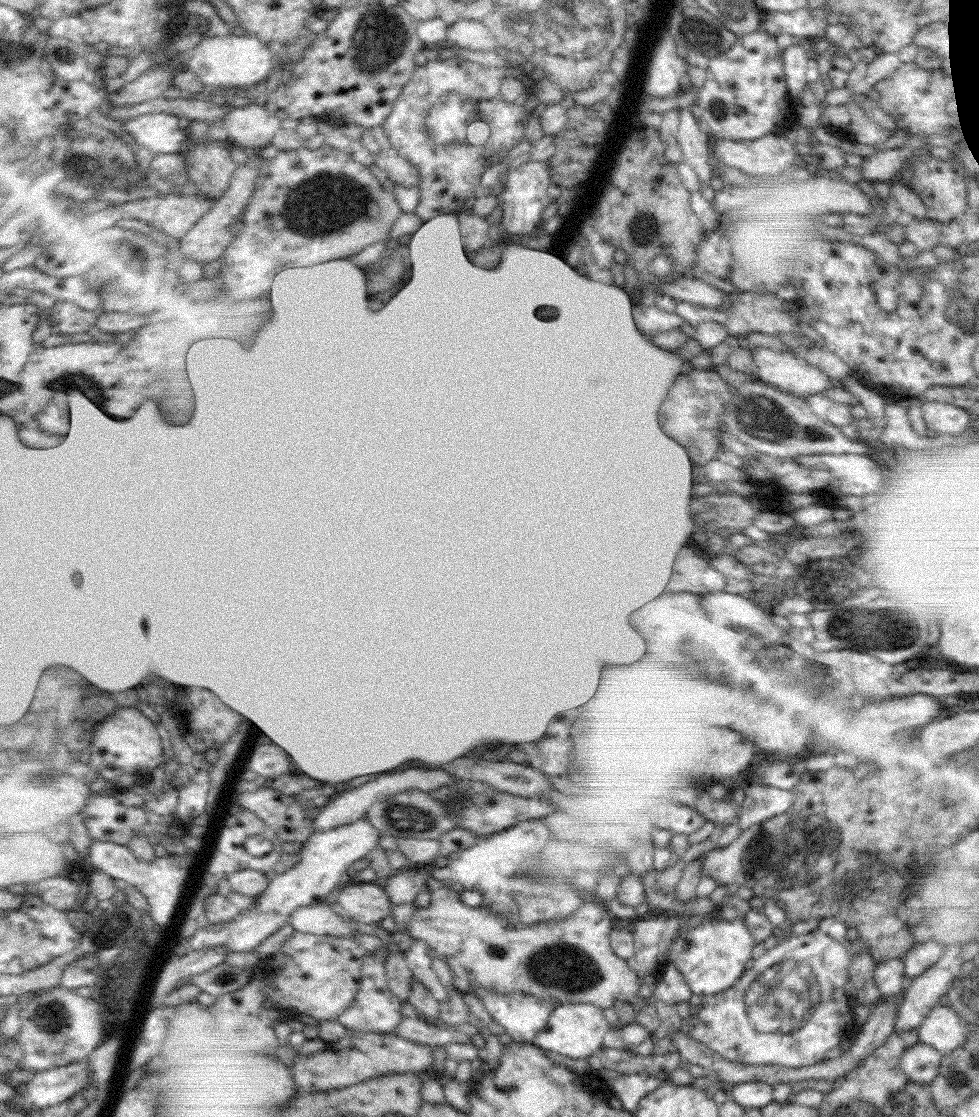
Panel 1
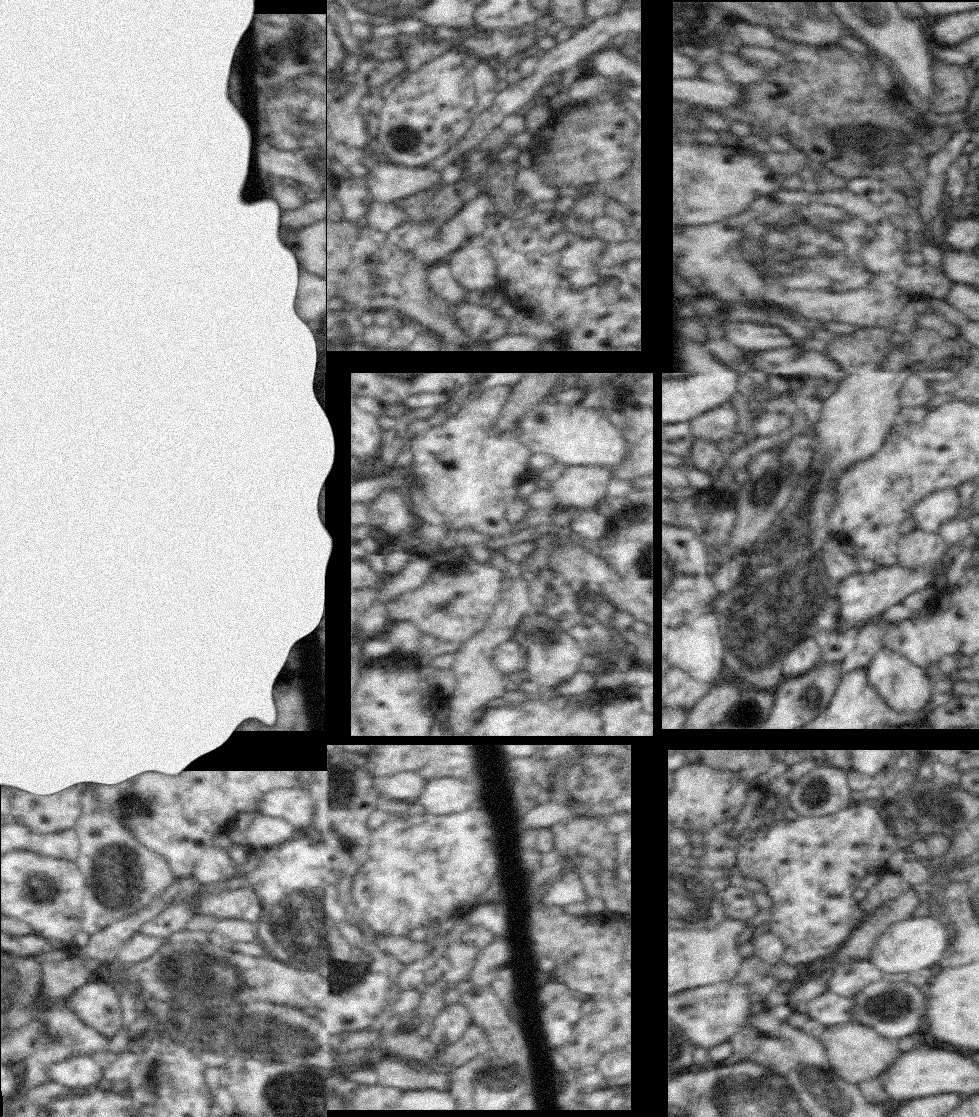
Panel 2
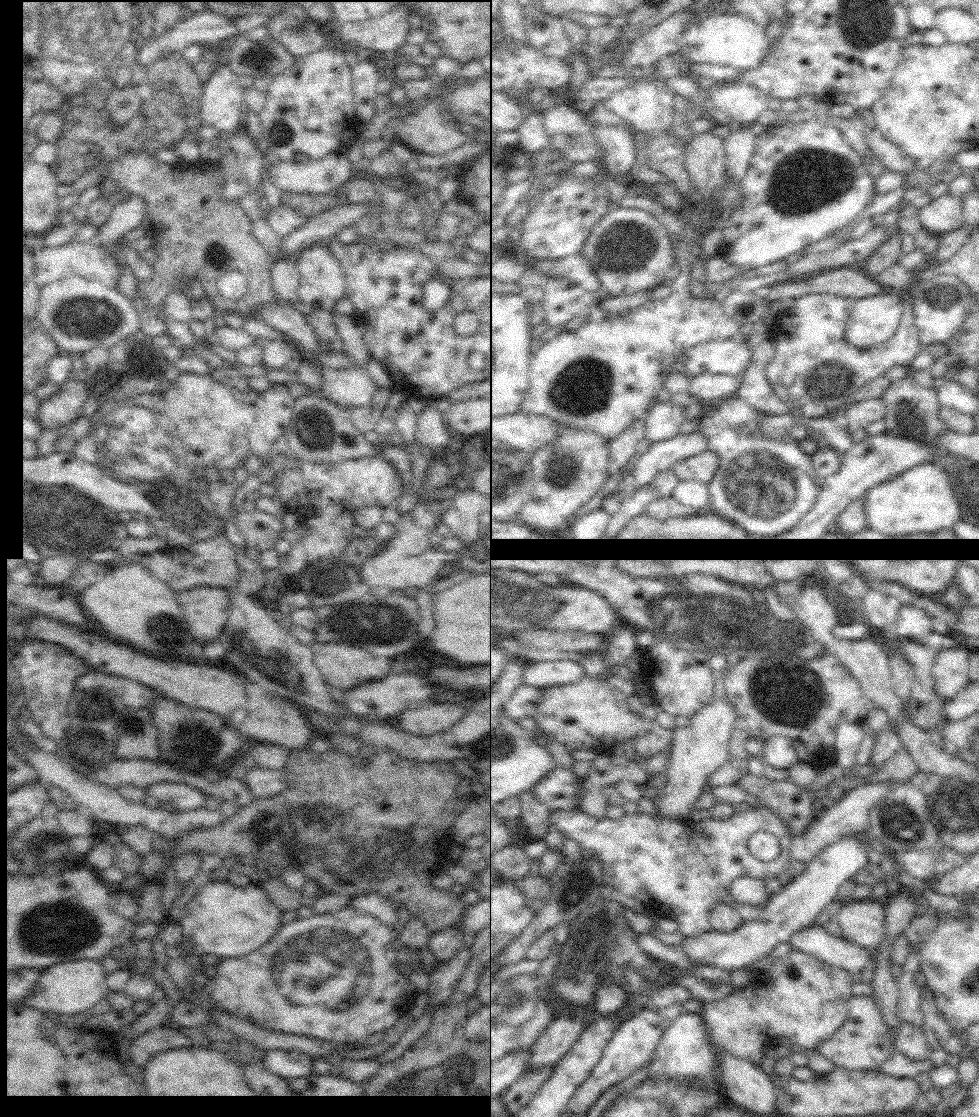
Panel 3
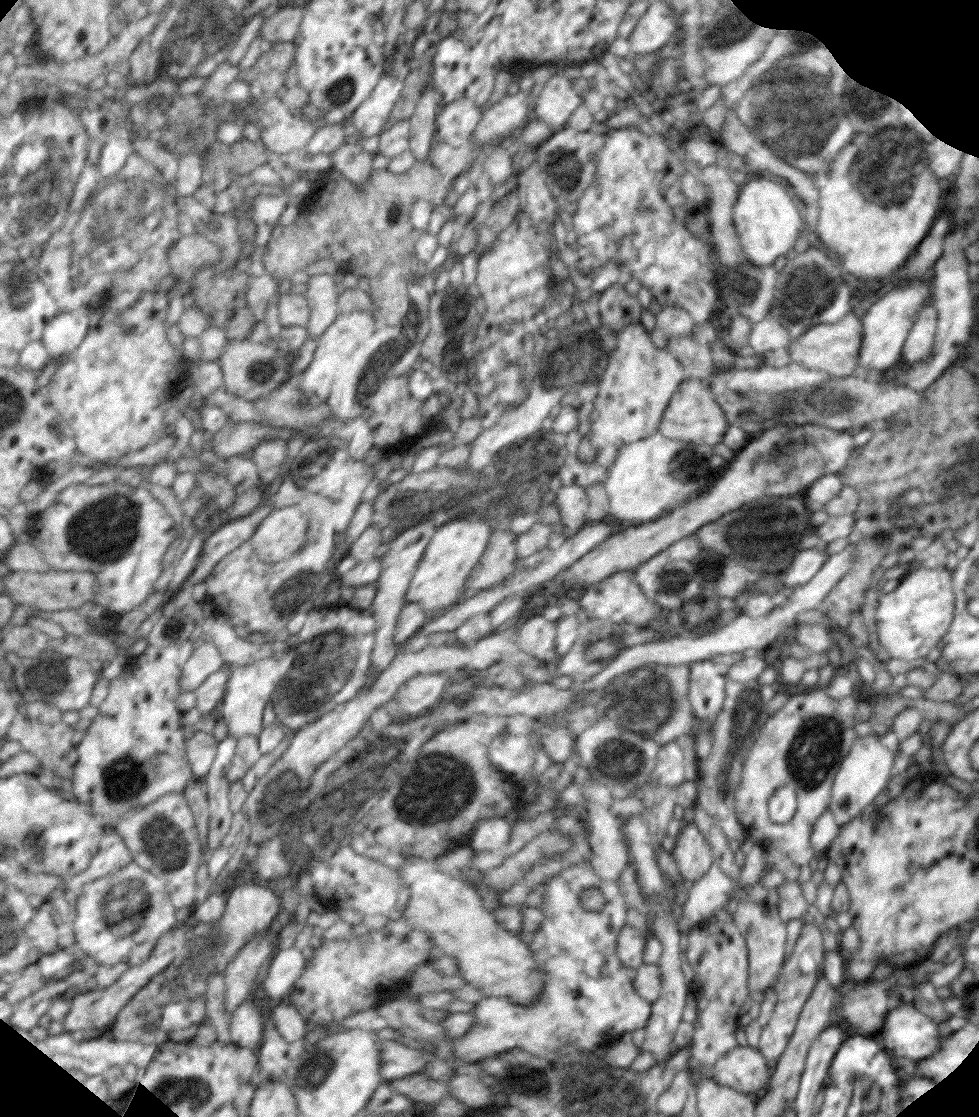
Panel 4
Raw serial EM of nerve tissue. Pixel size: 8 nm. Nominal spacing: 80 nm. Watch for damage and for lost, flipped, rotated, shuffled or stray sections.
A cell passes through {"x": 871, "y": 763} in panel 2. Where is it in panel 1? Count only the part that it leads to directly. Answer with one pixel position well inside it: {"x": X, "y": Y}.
{"x": 786, "y": 372}

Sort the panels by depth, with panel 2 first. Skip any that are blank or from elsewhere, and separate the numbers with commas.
2, 4, 3, 1

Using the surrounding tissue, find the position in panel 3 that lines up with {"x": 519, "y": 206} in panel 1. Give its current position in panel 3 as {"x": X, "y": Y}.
{"x": 30, "y": 203}

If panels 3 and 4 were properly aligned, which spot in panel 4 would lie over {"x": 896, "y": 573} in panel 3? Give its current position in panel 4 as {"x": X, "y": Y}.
{"x": 464, "y": 596}

